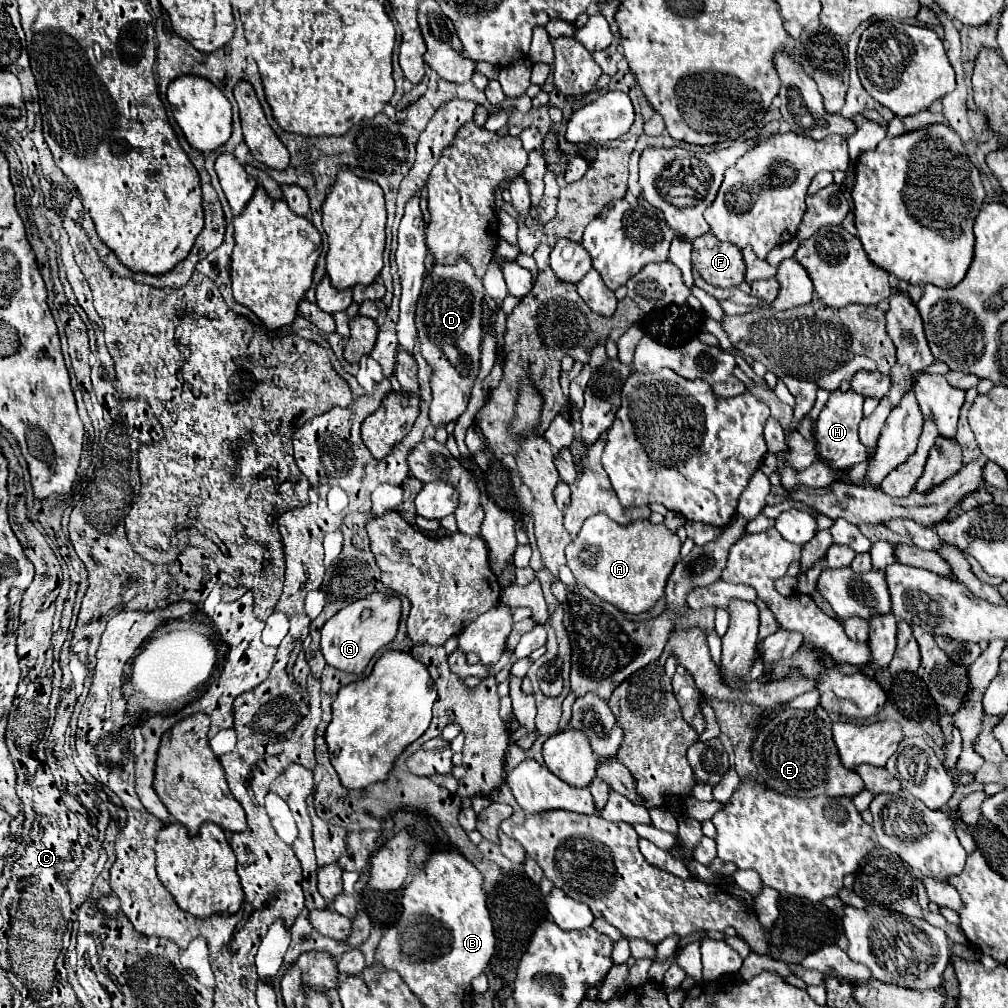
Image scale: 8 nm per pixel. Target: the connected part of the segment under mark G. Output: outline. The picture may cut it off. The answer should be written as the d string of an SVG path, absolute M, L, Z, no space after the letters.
M370 594L332 616L320 630L320 650L328 666L360 674L370 658L396 636L400 622L400 600L394 594Z

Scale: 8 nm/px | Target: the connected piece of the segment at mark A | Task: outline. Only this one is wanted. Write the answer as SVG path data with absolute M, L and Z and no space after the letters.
M606 514L590 516L584 522L580 534L566 546L566 560L576 582L588 586L596 596L600 596L602 600L610 602L612 606L616 606L626 614L642 614L650 610L664 596L668 574L672 572L672 566L678 562L678 558L680 558L680 538L664 524L652 524L650 520L618 524Z

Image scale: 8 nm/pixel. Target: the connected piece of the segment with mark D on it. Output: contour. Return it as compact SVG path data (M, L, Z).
M466 260L456 266L434 266L432 274L424 278L418 308L416 328L422 356L434 368L430 422L440 428L456 420L468 404L472 384L480 370L480 340L482 340L482 280L474 276L474 270Z

